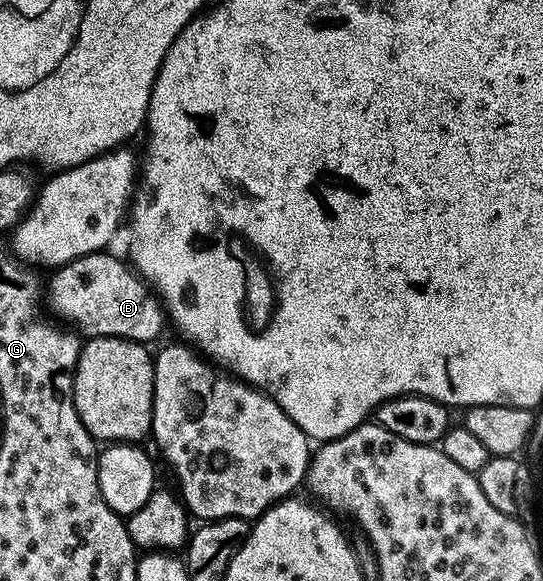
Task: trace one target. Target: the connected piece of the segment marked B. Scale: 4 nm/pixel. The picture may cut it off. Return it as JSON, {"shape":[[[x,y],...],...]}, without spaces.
{"shape":[[[90,252],[59,267],[53,274],[46,288],[48,308],[55,312],[57,319],[74,323],[73,327],[85,337],[124,337],[126,340],[148,344],[166,327],[165,307],[160,299],[144,279],[124,260],[122,262],[112,255],[112,252]]]}

